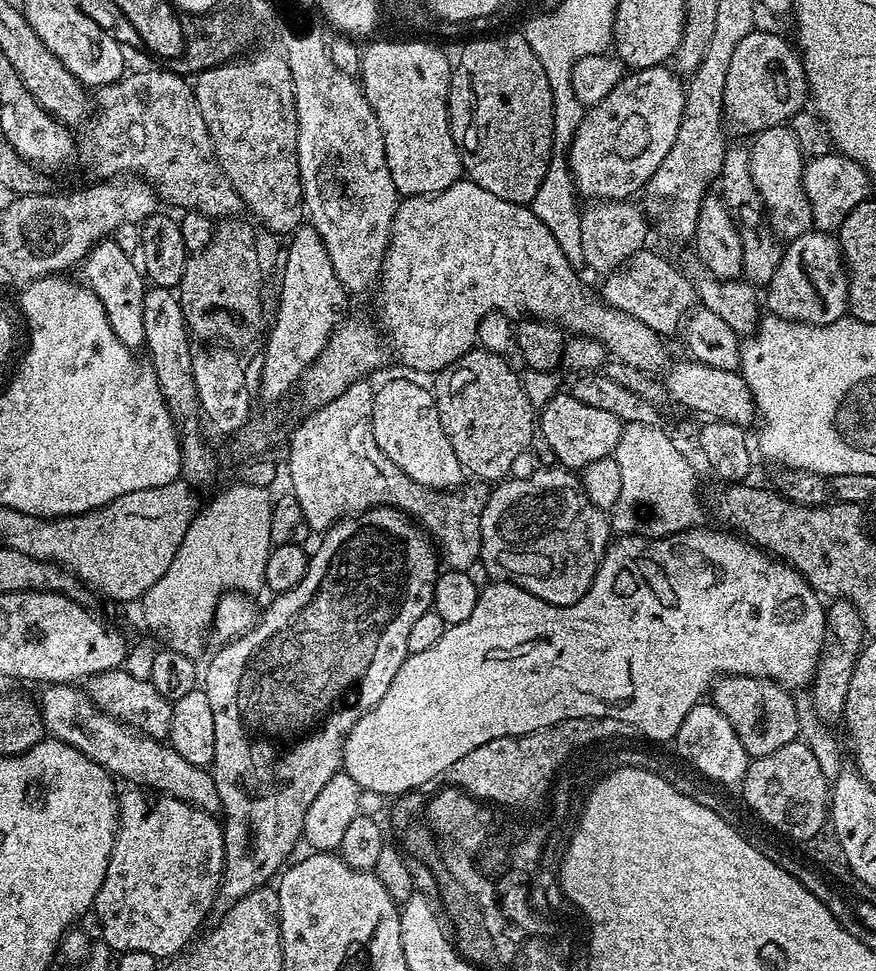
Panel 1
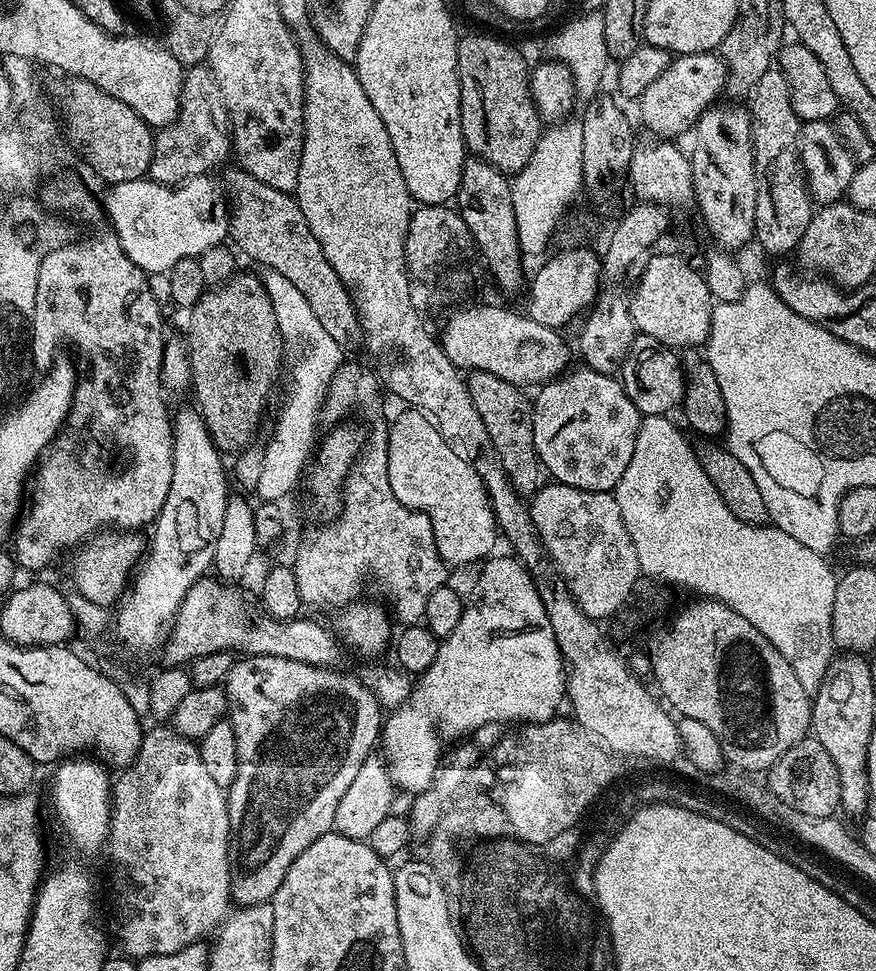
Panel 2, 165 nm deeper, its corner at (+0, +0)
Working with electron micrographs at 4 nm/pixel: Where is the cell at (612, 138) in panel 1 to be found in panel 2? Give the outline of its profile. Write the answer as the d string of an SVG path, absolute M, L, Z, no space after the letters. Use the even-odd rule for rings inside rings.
M715 51L676 56L638 97L645 126L652 131L653 137L680 138L676 136L682 135L684 131L687 133L699 117L717 103L716 95L725 91L727 83L728 68Z

